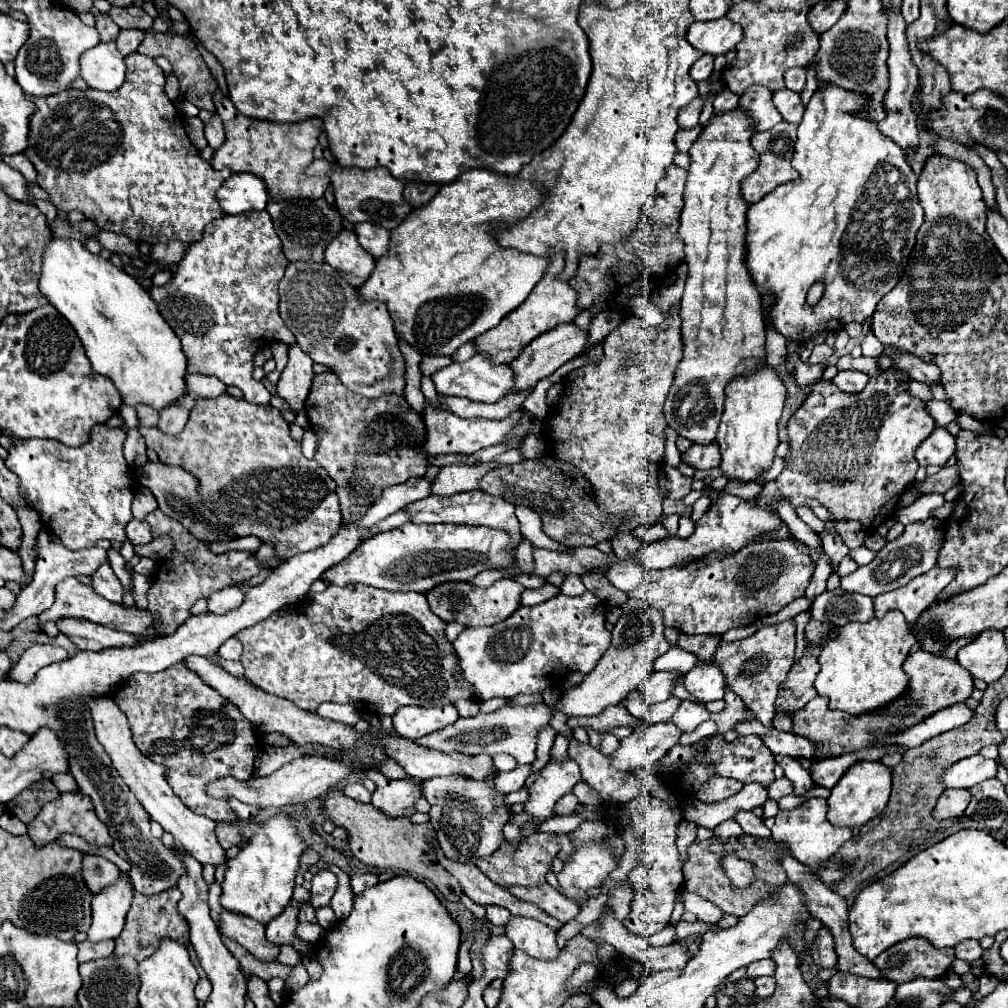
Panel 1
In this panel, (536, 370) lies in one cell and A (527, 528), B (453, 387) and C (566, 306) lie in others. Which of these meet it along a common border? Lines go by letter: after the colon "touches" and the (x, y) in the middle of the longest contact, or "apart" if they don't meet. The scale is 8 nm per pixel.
A: apart
B: touches (514, 376)
C: touches (538, 336)

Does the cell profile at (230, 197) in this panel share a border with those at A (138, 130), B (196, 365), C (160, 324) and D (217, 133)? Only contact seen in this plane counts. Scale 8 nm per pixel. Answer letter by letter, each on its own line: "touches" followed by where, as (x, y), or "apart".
A: touches (217, 198)
B: touches (245, 212)
C: apart
D: apart

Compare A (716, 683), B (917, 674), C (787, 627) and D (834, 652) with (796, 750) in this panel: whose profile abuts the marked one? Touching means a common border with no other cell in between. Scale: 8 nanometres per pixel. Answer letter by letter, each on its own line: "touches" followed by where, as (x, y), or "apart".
A: apart
B: touches (809, 741)
C: touches (765, 726)
D: apart

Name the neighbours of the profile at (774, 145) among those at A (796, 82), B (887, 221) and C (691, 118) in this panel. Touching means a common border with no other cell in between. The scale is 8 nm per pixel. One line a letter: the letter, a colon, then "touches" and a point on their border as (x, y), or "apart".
A: apart
B: touches (791, 165)
C: apart

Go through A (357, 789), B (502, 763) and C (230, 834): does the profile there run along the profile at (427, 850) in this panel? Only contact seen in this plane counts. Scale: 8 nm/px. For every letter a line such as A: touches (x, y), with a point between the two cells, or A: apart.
A: touches (354, 799)
B: apart
C: apart

